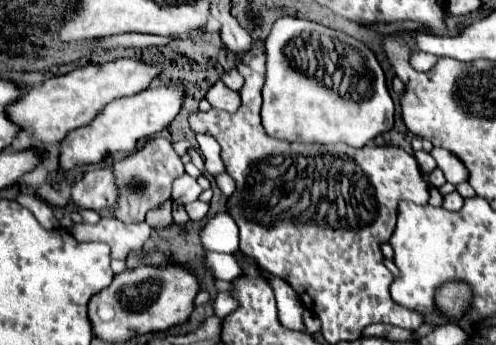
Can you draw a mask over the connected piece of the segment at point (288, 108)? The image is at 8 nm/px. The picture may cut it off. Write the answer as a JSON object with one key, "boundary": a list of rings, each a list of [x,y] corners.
{"boundary":[[[281,17],[275,21],[271,35],[267,37],[265,51],[267,81],[263,87],[261,119],[267,135],[289,143],[345,143],[351,147],[363,147],[393,127],[395,105],[389,97],[383,69],[373,51],[361,41],[319,23],[297,17]]]}

